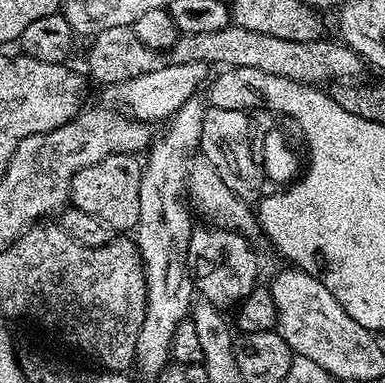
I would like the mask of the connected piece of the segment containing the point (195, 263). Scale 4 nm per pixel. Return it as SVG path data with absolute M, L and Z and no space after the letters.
M221 227L195 228L190 234L188 243L188 259L186 265L194 278L197 296L203 301L210 301L223 311L237 306L259 284L258 257L243 234L233 229Z

